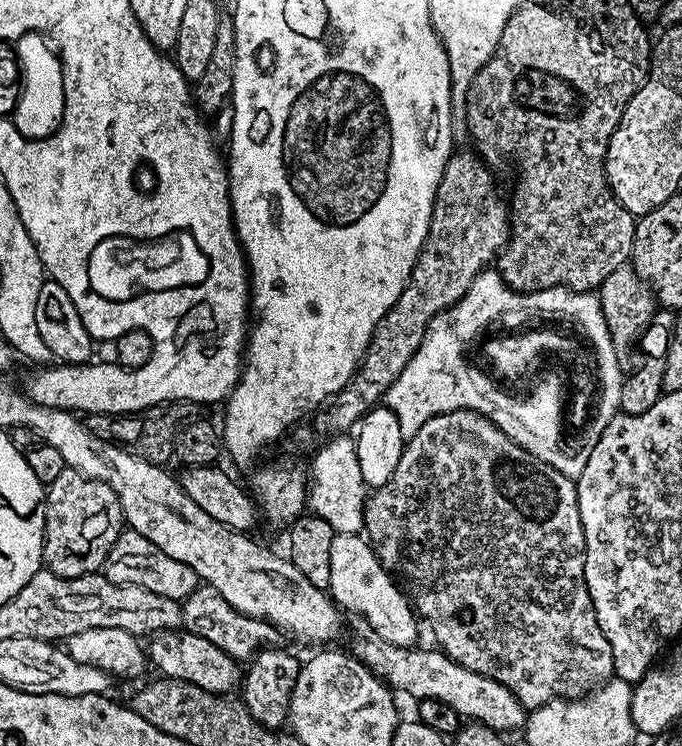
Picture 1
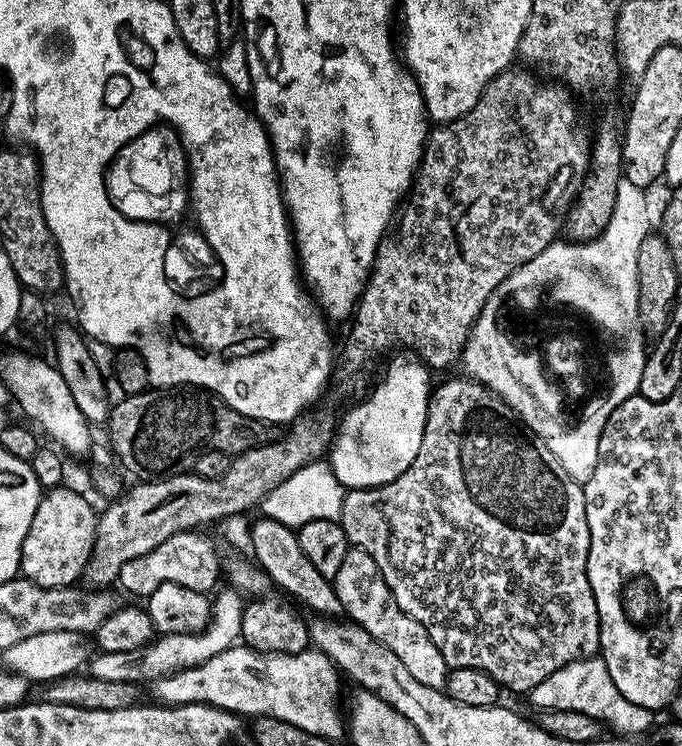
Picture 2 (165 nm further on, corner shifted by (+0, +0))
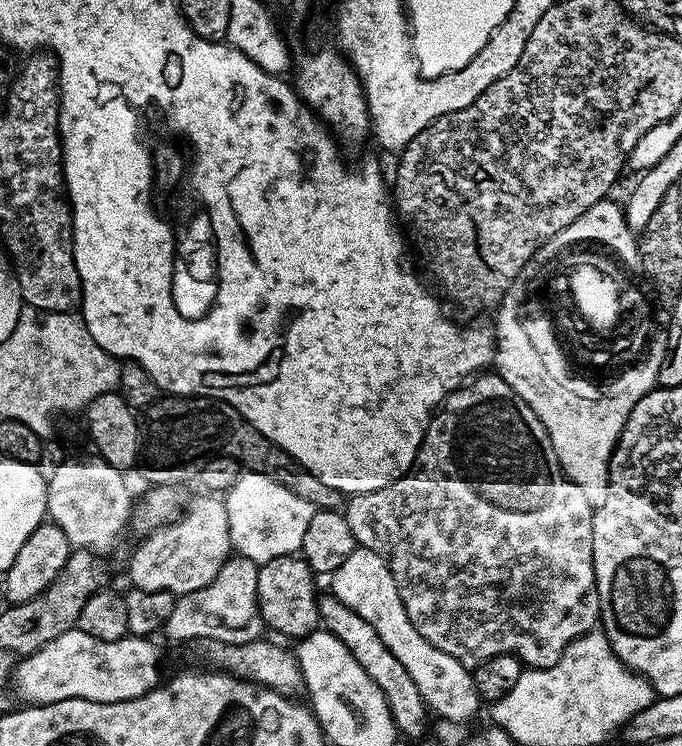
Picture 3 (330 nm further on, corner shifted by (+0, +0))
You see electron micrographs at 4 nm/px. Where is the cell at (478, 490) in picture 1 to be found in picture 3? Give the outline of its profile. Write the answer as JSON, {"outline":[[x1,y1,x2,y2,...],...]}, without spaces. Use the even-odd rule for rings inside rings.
{"outline":[[477,375,445,396,444,403,437,407,428,421,428,429,424,432,420,449,406,475,382,486,382,490,355,493,347,501,346,515,350,530,354,530,357,545,374,550,374,554,378,554,386,562,414,630,418,630,418,634,422,634,422,638,426,638,430,646,438,646,438,650,450,654,450,658,462,662,469,670,486,658,498,654,517,656,521,665,528,668,549,668,554,666,554,662,558,662,558,658,562,658,565,650,578,637,593,631,600,618,600,599,594,574,594,506,587,500,582,486,576,484,558,462,552,438,536,408,514,393,500,376,488,375]]}

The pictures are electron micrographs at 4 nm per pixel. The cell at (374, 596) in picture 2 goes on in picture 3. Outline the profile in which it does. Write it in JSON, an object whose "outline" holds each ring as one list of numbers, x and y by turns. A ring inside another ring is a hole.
{"outline":[[356,547,350,558,346,558,346,562,342,562,342,566,331,573,330,580,331,595,346,602,346,606,350,606,354,614,362,614,362,618,366,618,366,622,370,622,370,626,378,630,378,638,382,638,390,654,394,654,394,658,398,658,398,662,406,666,410,678,414,678,414,686,418,686,418,694,422,694,424,703,439,719,468,722,482,707,471,671,462,662,450,658,450,654,438,650,438,646,430,646,430,642,426,642,426,638,422,638,422,634,414,630,406,614,406,606,402,606,402,598,390,570,384,559,374,554,374,550]]}

